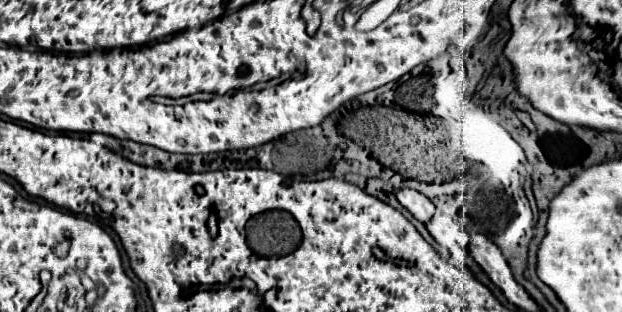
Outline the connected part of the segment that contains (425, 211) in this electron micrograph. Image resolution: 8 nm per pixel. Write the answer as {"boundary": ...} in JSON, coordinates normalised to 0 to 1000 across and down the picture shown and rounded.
{"boundary":[[[648,603],[648,609],[638,609],[635,628],[638,628],[641,654],[648,667],[654,667],[664,686],[664,699],[670,699],[674,712],[683,712],[683,705],[693,705],[696,699],[699,660],[677,615],[661,609],[661,603]]]}

